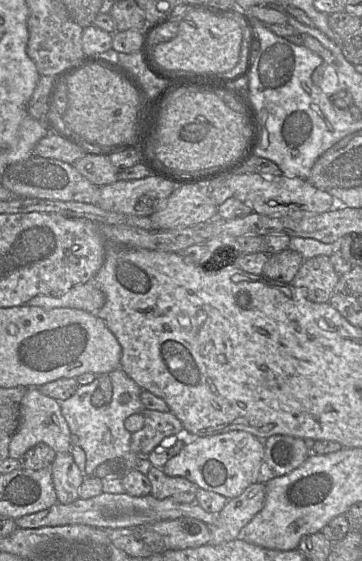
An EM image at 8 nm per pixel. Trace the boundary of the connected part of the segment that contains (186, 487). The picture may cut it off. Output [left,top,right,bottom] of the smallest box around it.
[146,466,199,503]

